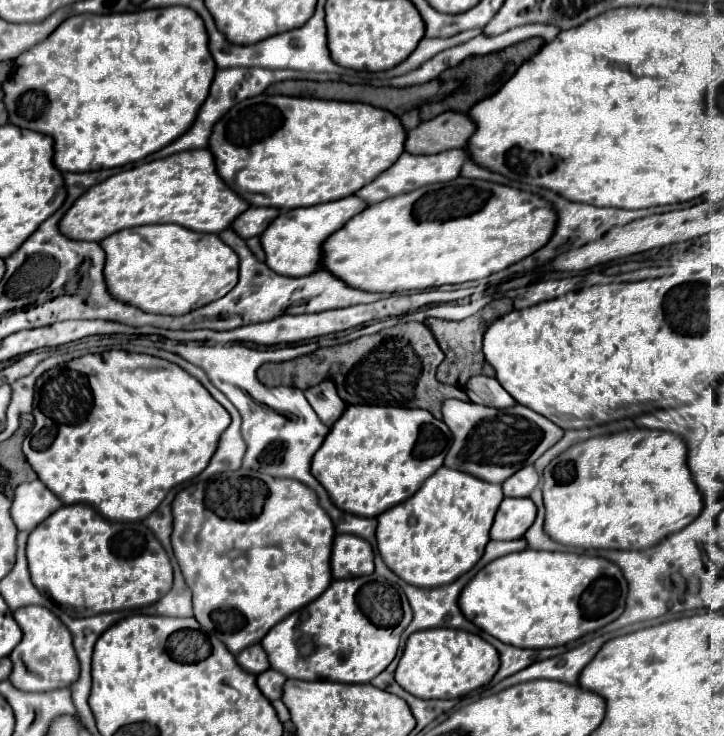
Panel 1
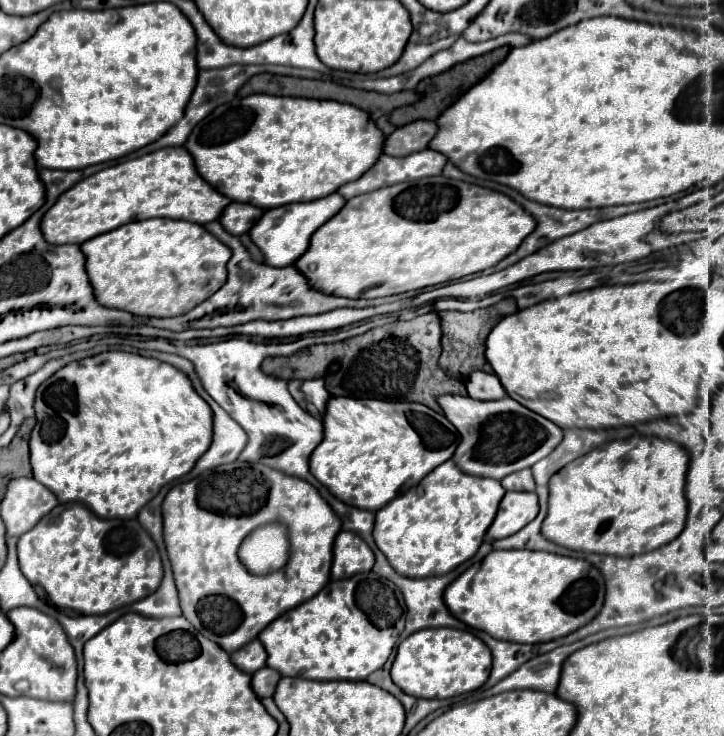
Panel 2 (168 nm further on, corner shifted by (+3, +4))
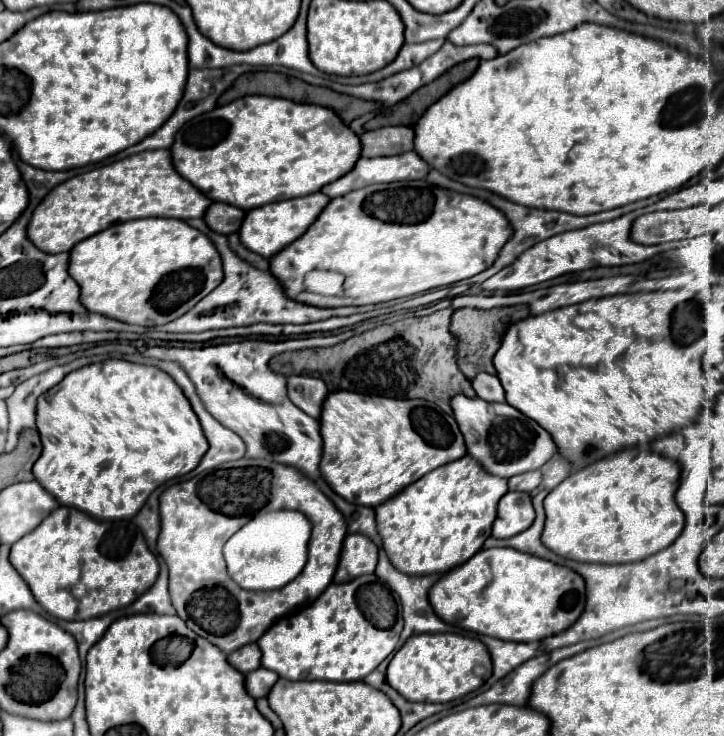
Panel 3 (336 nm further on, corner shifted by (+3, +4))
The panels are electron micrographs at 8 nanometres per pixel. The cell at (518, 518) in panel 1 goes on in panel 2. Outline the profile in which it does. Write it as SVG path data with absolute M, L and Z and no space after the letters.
M505 493L499 513L487 531L487 539L503 539L519 529L523 529L529 521L539 513L539 503L535 493Z

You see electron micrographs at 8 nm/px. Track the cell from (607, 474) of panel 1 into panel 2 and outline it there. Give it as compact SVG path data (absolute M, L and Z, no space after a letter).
M639 433L593 449L591 453L563 467L555 475L555 479L551 479L549 515L543 521L541 533L561 547L599 555L633 557L659 549L661 545L671 543L685 527L687 501L683 495L683 487L687 467L689 457L679 445L661 439L647 439Z

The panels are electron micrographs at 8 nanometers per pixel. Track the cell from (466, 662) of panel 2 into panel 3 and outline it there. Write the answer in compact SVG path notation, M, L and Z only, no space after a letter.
M421 633L405 641L387 667L387 683L407 701L447 703L479 689L491 677L487 647L459 633Z

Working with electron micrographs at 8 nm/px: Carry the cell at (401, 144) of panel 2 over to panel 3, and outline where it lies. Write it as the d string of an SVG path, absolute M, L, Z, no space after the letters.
M381 127L375 131L365 131L361 135L363 157L381 157L381 155L401 155L413 151L415 131L411 127Z

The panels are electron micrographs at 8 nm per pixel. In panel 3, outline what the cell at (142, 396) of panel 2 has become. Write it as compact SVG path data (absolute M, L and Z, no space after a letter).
M107 359L103 363L91 363L87 367L71 371L61 383L51 387L51 391L45 391L37 399L37 429L39 429L39 435L41 435L43 451L33 465L35 479L43 485L45 491L49 491L59 501L59 505L75 507L75 509L85 511L87 515L91 515L93 519L99 519L99 521L133 519L139 513L139 509L143 507L143 503L147 501L147 497L159 485L163 485L169 479L187 475L189 471L193 471L199 465L201 457L207 453L207 439L203 439L203 429L199 427L199 419L195 419L195 413L191 411L191 403L187 403L183 391L179 391L179 385L165 371L159 371L159 367L129 363L129 361L123 361L123 359Z

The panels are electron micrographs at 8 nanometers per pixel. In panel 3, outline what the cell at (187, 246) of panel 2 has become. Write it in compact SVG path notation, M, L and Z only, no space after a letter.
M139 219L111 225L71 249L69 275L79 283L81 303L89 311L133 325L165 325L185 315L223 281L221 255L211 239L181 219Z

